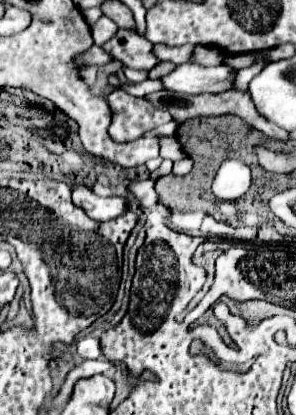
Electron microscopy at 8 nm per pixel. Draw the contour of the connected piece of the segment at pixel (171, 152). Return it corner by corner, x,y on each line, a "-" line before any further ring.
158,136
160,142
162,142
162,150
160,150
160,156
162,158
168,158
168,160
182,160
186,158
187,154
184,152
184,148
178,144
178,140
174,136

